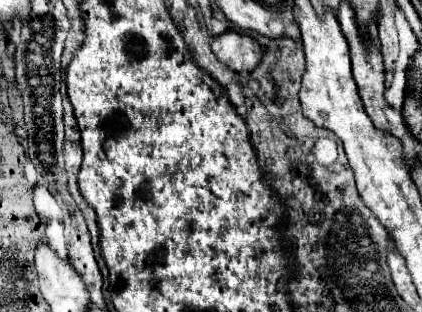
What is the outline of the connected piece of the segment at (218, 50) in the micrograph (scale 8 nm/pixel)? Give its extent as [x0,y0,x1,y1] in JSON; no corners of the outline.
[211,31,263,71]

